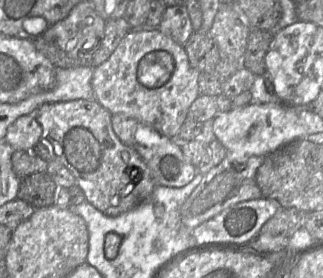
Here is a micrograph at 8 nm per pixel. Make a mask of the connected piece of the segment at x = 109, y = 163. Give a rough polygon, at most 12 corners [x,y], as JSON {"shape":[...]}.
{"shape":[[96,99],[46,103],[40,141],[118,216],[156,183]]}

